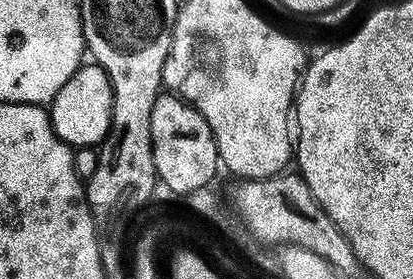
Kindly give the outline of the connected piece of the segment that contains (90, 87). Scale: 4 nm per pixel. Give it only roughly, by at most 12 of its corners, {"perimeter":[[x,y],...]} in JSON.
{"perimeter":[[80,67],[51,100],[53,131],[98,147],[113,115],[109,75]]}

